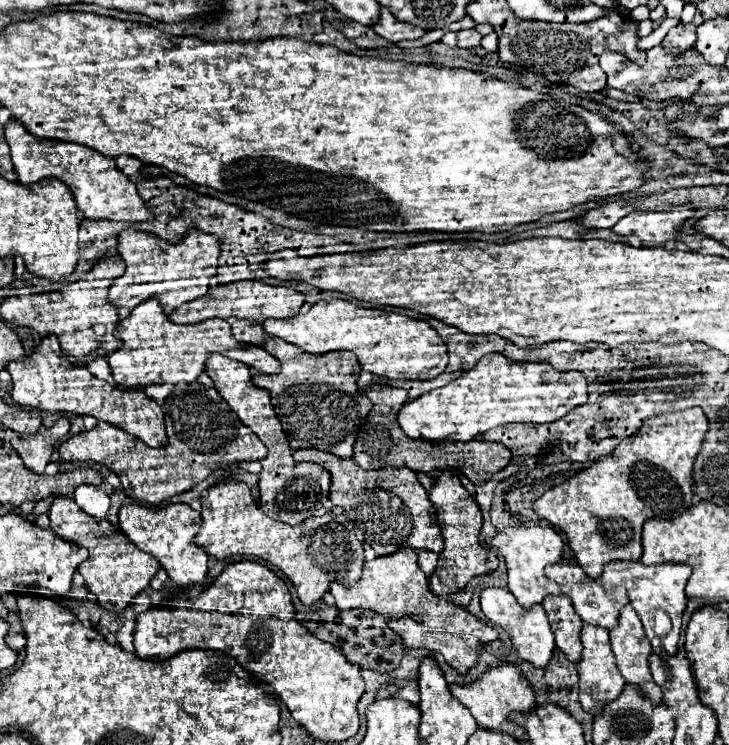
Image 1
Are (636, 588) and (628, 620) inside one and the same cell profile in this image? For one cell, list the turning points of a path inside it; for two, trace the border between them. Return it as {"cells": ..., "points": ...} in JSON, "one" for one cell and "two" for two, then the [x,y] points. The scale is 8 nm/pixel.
{"cells":"two","points":[[629,603],[631,603],[639,618],[641,618],[645,634],[654,651]]}

